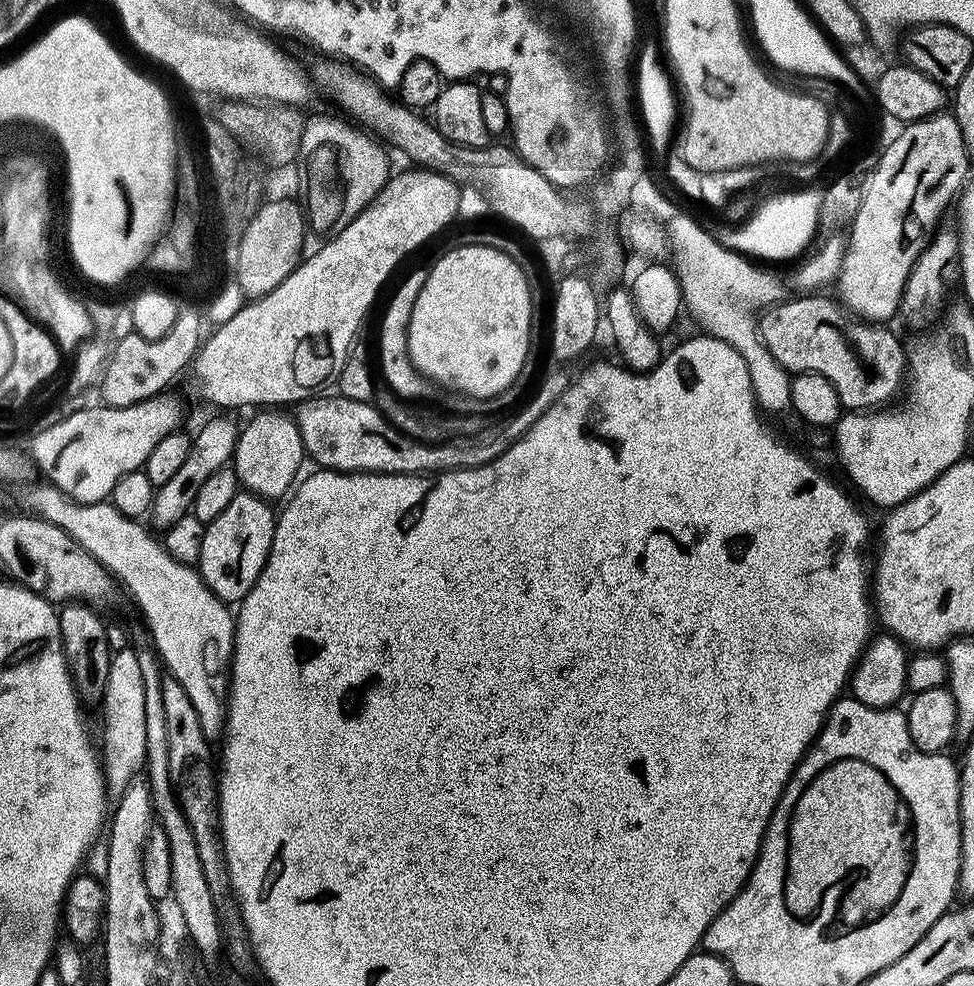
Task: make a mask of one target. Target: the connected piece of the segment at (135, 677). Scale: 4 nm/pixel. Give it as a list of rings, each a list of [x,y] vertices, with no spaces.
[[[132,650],[117,652],[111,657],[102,706],[104,706],[104,748],[102,744],[104,783],[109,797],[119,798],[132,780],[141,775],[147,758],[145,687],[142,684],[141,669]]]

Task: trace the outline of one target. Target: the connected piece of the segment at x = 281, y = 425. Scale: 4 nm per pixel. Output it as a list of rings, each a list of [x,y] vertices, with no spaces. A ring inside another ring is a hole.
[[[280,410],[257,412],[260,413],[248,425],[240,428],[240,437],[236,440],[234,467],[236,477],[247,491],[268,502],[275,502],[279,496],[287,497],[290,489],[297,483],[301,475],[300,463],[306,460],[306,453],[300,431],[291,415],[283,416],[280,413],[283,411]]]

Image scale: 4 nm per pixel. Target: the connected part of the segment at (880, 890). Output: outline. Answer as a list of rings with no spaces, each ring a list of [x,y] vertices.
[[[840,756],[840,758],[832,760],[830,764],[826,764],[818,772],[818,778],[812,782],[810,790],[806,792],[806,796],[802,798],[802,802],[798,806],[798,814],[796,814],[796,820],[794,820],[794,830],[792,830],[792,836],[788,840],[788,850],[786,850],[786,858],[784,858],[784,878],[782,878],[784,880],[784,892],[786,892],[786,898],[788,898],[790,912],[798,918],[796,922],[800,922],[800,924],[812,924],[818,916],[822,916],[820,910],[824,906],[824,900],[826,898],[834,898],[832,900],[832,912],[834,912],[834,916],[828,922],[826,936],[836,940],[836,938],[842,938],[842,936],[858,936],[860,934],[860,940],[858,940],[860,944],[864,944],[866,940],[872,942],[872,930],[868,932],[868,928],[872,924],[884,920],[898,906],[898,902],[904,896],[906,886],[908,886],[908,882],[912,878],[912,870],[914,870],[914,864],[916,864],[916,854],[918,854],[918,824],[916,824],[914,812],[910,808],[910,802],[908,802],[906,794],[900,790],[900,786],[890,778],[890,774],[886,772],[886,768],[880,768],[872,760],[866,760],[866,758],[854,758],[854,760],[850,760],[848,756]]]

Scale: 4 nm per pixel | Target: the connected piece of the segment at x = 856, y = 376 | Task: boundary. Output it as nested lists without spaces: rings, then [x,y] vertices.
[[[800,294],[797,300],[791,300],[791,298],[785,298],[780,301],[779,304],[774,304],[770,308],[765,308],[760,313],[758,319],[760,322],[760,337],[762,342],[766,346],[766,350],[770,350],[770,354],[774,354],[776,361],[781,364],[782,367],[790,374],[799,373],[816,373],[826,378],[826,381],[830,382],[830,385],[834,386],[834,390],[837,391],[838,398],[840,399],[843,407],[848,410],[876,410],[881,406],[888,406],[897,399],[896,395],[901,395],[902,385],[906,380],[906,348],[905,345],[900,345],[900,340],[894,333],[888,329],[888,326],[881,326],[876,322],[869,322],[867,320],[861,320],[859,316],[852,315],[843,304],[832,300],[828,294]]]

